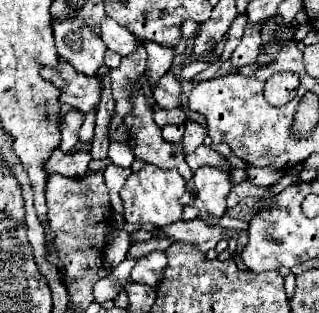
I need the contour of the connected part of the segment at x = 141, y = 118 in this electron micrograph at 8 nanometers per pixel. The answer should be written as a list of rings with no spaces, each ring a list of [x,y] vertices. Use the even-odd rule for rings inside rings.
[[[142,87],[136,89],[136,95],[132,97],[134,109],[126,117],[126,125],[132,135],[136,135],[136,147],[134,155],[140,157],[146,163],[154,163],[160,169],[176,169],[180,175],[189,181],[194,172],[186,165],[182,145],[168,143],[160,135],[160,127],[156,127],[152,119],[152,107],[146,103]]]

